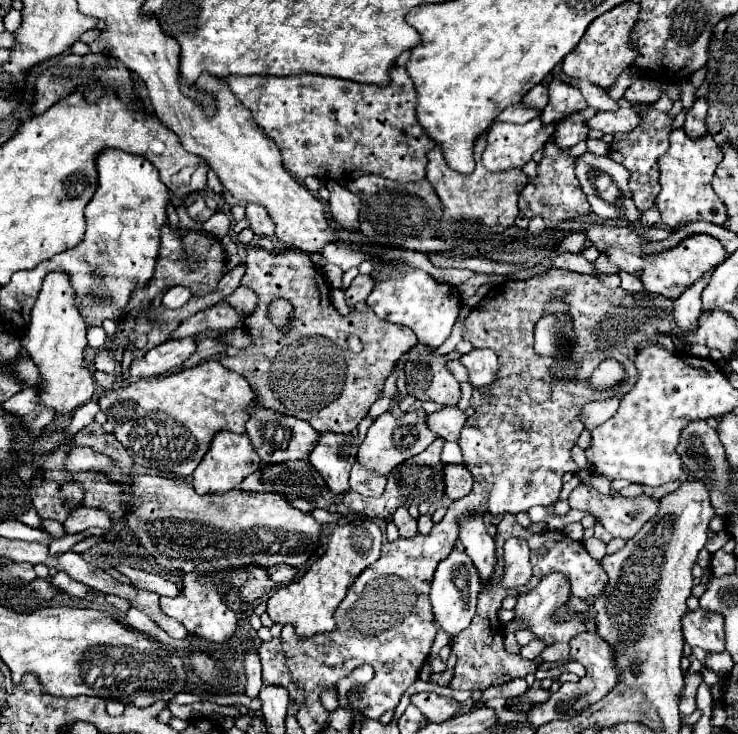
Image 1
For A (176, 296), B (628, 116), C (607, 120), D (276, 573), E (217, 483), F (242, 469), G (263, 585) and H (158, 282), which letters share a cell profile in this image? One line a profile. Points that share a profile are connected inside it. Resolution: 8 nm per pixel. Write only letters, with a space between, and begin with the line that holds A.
A
B C
D
E F
G
H

